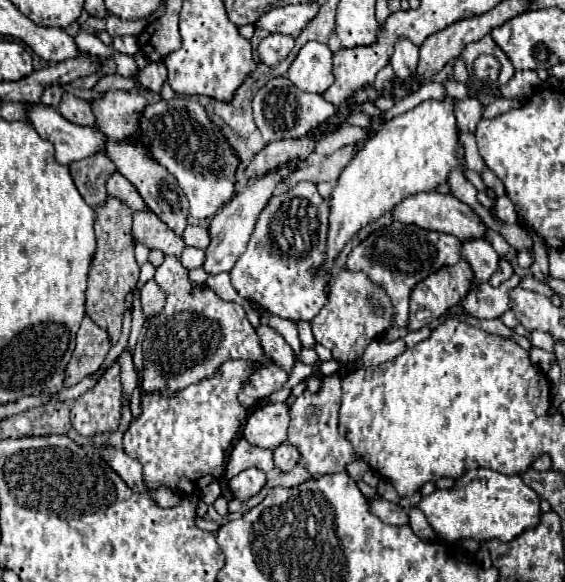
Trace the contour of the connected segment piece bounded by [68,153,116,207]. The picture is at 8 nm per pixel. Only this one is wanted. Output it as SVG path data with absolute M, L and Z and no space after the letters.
M98 153L96 157L88 157L84 161L80 161L78 165L72 163L68 165L70 175L82 195L82 199L92 207L92 205L100 205L100 201L104 201L106 197L106 189L104 189L104 181L108 179L108 173L116 171L116 165L112 163L112 159L108 155Z

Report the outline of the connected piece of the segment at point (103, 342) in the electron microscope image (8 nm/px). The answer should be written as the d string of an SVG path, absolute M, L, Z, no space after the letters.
M86 313L76 335L76 347L72 351L72 359L66 367L64 387L72 387L84 377L96 373L108 351L110 351L108 333L104 333L104 329L100 329Z

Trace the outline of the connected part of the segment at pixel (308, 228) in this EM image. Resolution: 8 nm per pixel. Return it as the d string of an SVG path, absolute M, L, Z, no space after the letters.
M310 181L274 195L260 213L246 251L230 271L234 289L278 317L292 321L310 321L316 317L328 303L326 287L332 281L332 269L324 267L328 213L330 207Z

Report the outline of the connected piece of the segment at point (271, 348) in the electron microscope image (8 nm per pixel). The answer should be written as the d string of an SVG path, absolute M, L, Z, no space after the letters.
M262 325L256 329L258 337L260 337L260 343L264 347L264 351L268 353L268 357L280 367L284 369L286 373L290 373L294 369L294 363L296 363L296 355L292 351L292 347L284 341L282 335L278 335L274 329L270 329L268 325Z

